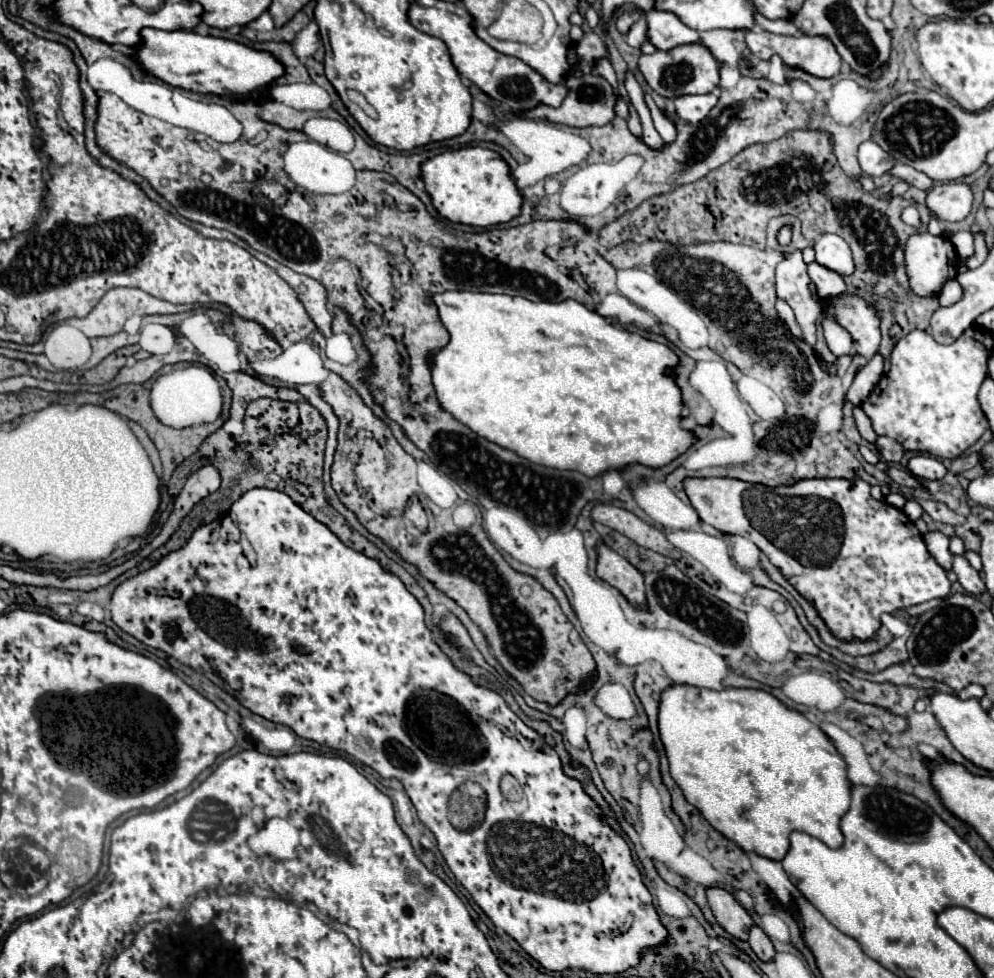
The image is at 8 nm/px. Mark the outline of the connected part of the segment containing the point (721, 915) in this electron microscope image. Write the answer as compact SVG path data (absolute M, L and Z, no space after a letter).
M709 888L707 898L717 924L733 938L749 940L749 930L753 926L753 920L745 912L745 908L723 888Z

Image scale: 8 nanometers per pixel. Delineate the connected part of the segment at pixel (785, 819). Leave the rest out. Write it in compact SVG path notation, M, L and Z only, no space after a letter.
M673 684L663 690L659 698L659 736L669 760L671 776L687 802L693 804L715 830L745 852L783 860L793 830L807 832L829 848L839 848L843 844L839 820L851 804L847 766L817 724L807 720L801 712L781 704L775 696L747 688L697 690L695 686Z

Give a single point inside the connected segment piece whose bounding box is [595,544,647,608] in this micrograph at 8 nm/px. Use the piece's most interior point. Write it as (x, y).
(615, 570)

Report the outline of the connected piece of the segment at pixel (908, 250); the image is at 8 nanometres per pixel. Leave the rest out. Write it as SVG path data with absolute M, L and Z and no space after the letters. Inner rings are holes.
M927 232L915 234L907 240L905 246L905 266L911 282L911 290L919 296L937 296L941 286L957 276L957 262L959 256L951 244L949 238L943 236L931 236Z

